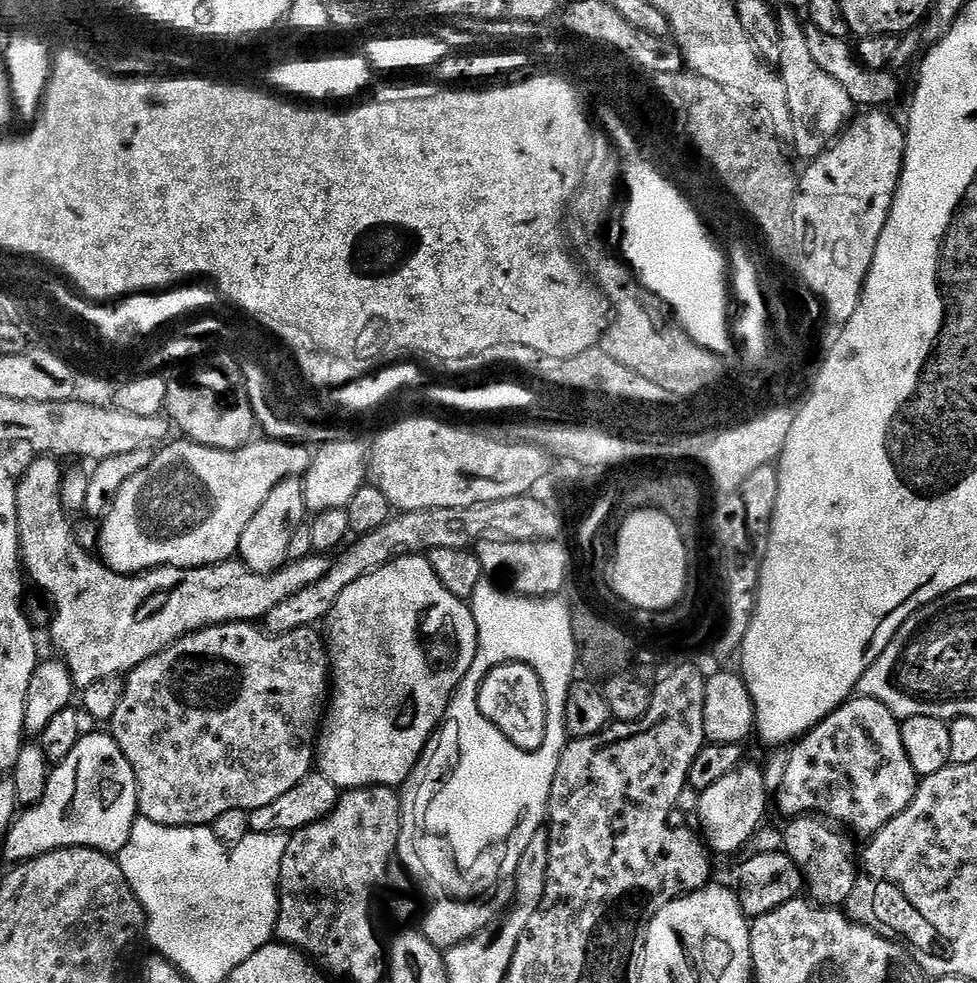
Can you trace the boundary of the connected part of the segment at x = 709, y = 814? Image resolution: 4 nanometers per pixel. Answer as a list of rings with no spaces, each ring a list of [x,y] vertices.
[[[745,762],[730,774],[726,774],[722,782],[714,782],[714,786],[700,793],[698,809],[701,828],[699,831],[707,847],[713,853],[721,852],[724,856],[738,851],[759,830],[768,804],[770,808],[770,793],[764,781],[764,769],[759,763],[756,765]]]

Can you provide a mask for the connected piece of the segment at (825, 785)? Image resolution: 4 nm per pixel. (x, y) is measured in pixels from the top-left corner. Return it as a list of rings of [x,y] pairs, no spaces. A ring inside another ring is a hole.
[[[869,696],[852,698],[841,704],[807,736],[795,741],[793,752],[787,753],[786,778],[782,778],[782,786],[774,793],[775,807],[776,804],[780,807],[784,818],[819,814],[831,818],[837,825],[852,827],[857,837],[875,836],[882,826],[898,818],[898,814],[910,806],[916,793],[918,777],[914,766],[910,766],[906,746],[902,746],[900,725],[901,721],[889,708]]]

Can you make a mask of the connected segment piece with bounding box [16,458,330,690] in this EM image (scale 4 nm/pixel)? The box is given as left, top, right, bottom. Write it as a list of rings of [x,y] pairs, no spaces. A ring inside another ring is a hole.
[[[36,458],[36,461],[25,470],[24,477],[19,477],[16,485],[16,505],[18,506],[18,530],[20,531],[20,559],[27,579],[29,581],[32,579],[52,599],[52,644],[60,651],[58,653],[59,659],[68,668],[68,672],[72,675],[72,683],[77,689],[83,690],[89,688],[94,682],[98,682],[102,678],[110,678],[111,676],[120,676],[121,674],[133,672],[138,665],[146,662],[146,658],[166,650],[174,642],[178,642],[191,632],[200,631],[201,628],[209,628],[215,624],[242,624],[245,622],[263,621],[275,608],[282,606],[282,602],[286,602],[286,598],[294,598],[294,594],[298,594],[298,590],[306,590],[306,586],[314,586],[314,582],[318,582],[318,578],[322,578],[328,572],[330,560],[324,554],[310,554],[301,560],[289,560],[283,568],[269,573],[251,572],[244,565],[244,561],[239,558],[223,560],[217,564],[209,564],[206,568],[157,568],[155,569],[154,576],[157,576],[160,580],[168,580],[168,584],[160,584],[157,588],[147,588],[144,584],[136,584],[129,590],[128,597],[125,598],[123,604],[122,601],[116,600],[116,588],[126,587],[129,577],[113,572],[107,564],[101,562],[95,555],[93,555],[94,557],[88,556],[87,550],[76,541],[76,536],[72,533],[71,523],[73,521],[64,512],[62,498],[60,497],[61,484],[65,477],[65,473],[63,471],[60,472],[60,464],[61,461],[56,458]]]

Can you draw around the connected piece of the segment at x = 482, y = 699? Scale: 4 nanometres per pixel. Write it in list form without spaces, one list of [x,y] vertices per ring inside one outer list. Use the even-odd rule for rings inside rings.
[[[506,663],[488,672],[479,688],[479,708],[483,717],[502,730],[510,742],[519,749],[535,752],[545,741],[548,715],[545,712],[545,695],[541,680],[534,670],[524,663]]]

